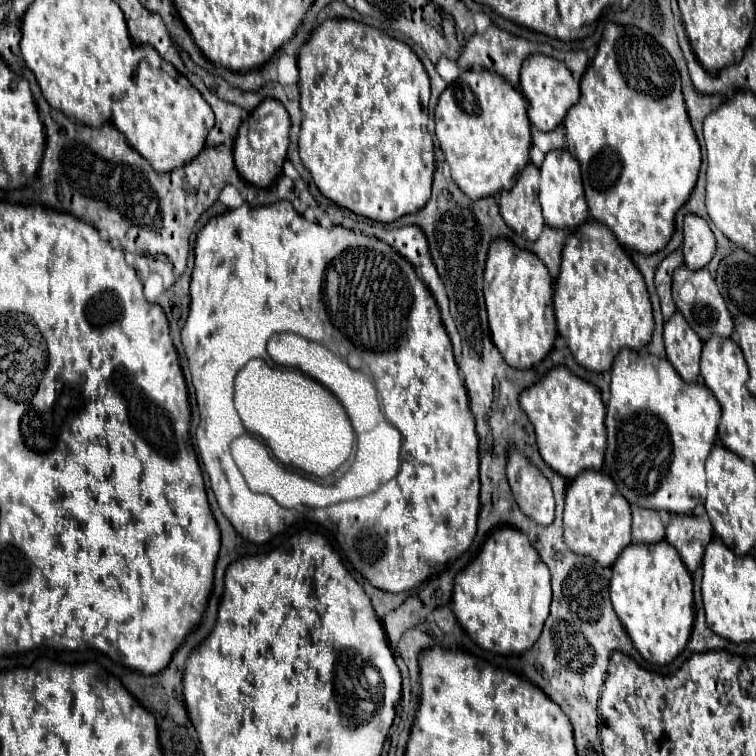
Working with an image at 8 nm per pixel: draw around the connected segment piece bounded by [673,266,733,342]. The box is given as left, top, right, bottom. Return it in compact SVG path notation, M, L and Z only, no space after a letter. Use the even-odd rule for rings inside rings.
M687 266L677 268L675 274L673 274L673 300L675 300L677 308L679 308L679 312L685 316L685 320L689 322L689 326L695 330L695 334L697 334L703 342L709 340L711 336L729 338L729 336L733 334L733 318L731 318L731 314L729 314L729 310L727 310L727 304L725 304L721 292L719 292L719 288L717 288L717 284L715 284L715 280L713 280L713 276L709 274L707 268L695 270L695 272L689 270ZM685 282L691 282L691 284L695 286L695 290L697 290L697 298L695 298L693 304L681 302L681 298L679 298L679 294L677 294L679 288L681 288Z

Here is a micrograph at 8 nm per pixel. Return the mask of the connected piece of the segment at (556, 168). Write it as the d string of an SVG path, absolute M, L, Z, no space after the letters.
M551 150L545 156L541 166L541 188L539 188L539 202L543 208L545 224L555 228L577 228L587 220L587 202L581 184L581 170L577 162L571 158L567 150Z

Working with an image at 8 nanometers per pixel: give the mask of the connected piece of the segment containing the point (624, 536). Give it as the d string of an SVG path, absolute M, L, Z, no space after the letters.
M597 470L581 472L567 488L563 534L569 550L593 558L601 566L611 566L621 550L631 544L631 508L615 482Z

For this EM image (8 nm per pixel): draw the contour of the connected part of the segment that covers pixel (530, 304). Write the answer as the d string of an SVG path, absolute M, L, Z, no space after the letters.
M497 238L489 248L483 294L489 312L489 328L503 360L513 368L537 366L553 348L557 326L553 312L553 282L541 260L517 248L505 238Z

